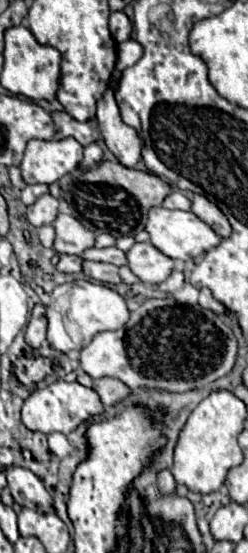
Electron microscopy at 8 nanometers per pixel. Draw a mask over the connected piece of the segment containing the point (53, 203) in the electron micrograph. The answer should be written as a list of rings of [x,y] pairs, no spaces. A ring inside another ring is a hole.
[[[43,194],[35,204],[31,204],[27,208],[27,222],[33,226],[45,226],[45,224],[53,224],[53,220],[59,214],[59,200],[53,198],[51,194]]]

